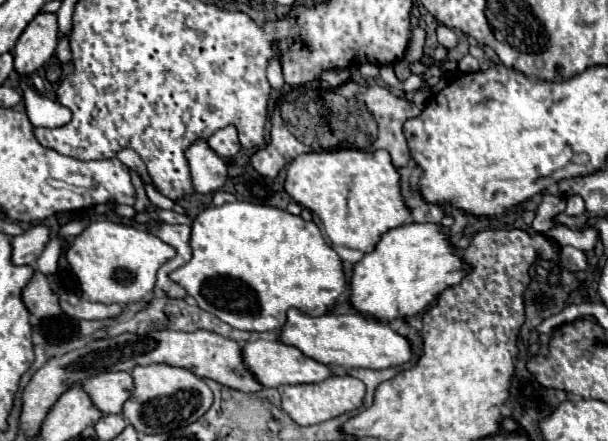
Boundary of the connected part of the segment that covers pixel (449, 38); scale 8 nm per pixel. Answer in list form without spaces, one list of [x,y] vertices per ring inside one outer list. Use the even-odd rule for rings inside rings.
[[[440,24],[438,30],[436,30],[436,34],[438,34],[438,44],[444,46],[446,50],[454,50],[458,46],[458,36],[456,36],[454,30],[450,30],[450,28],[446,28],[446,26]]]

